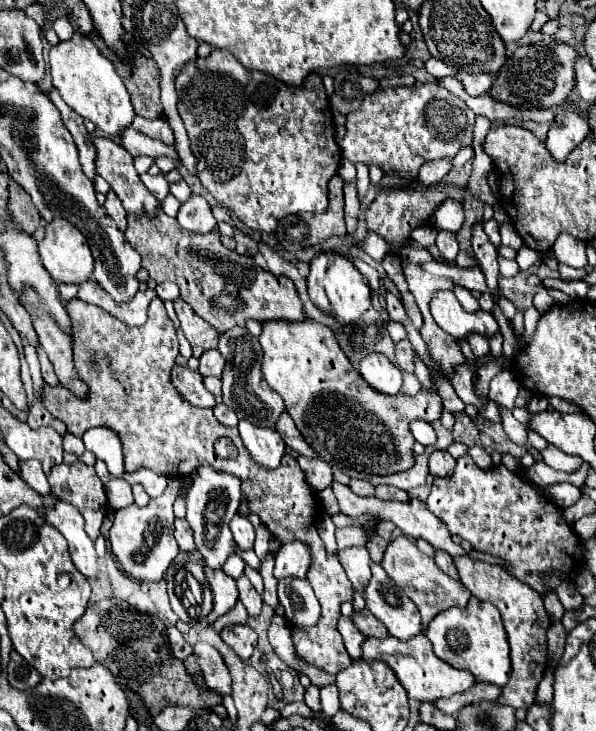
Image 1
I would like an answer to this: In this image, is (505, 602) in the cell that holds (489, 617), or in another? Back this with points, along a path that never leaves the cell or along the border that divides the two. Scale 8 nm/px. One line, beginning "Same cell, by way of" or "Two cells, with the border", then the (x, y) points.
Two cells, with the border (471, 596), (475, 596), (478, 600), (482, 600), (482, 602), (491, 602), (500, 611), (508, 637), (512, 667), (510, 681), (503, 687)

